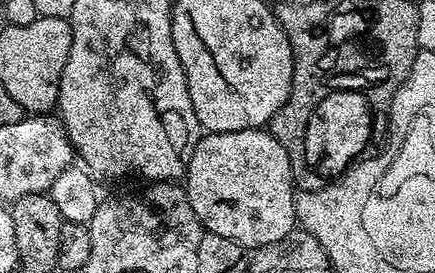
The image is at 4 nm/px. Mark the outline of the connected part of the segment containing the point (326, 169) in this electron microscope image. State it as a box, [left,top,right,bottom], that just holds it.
[306,91,374,181]

